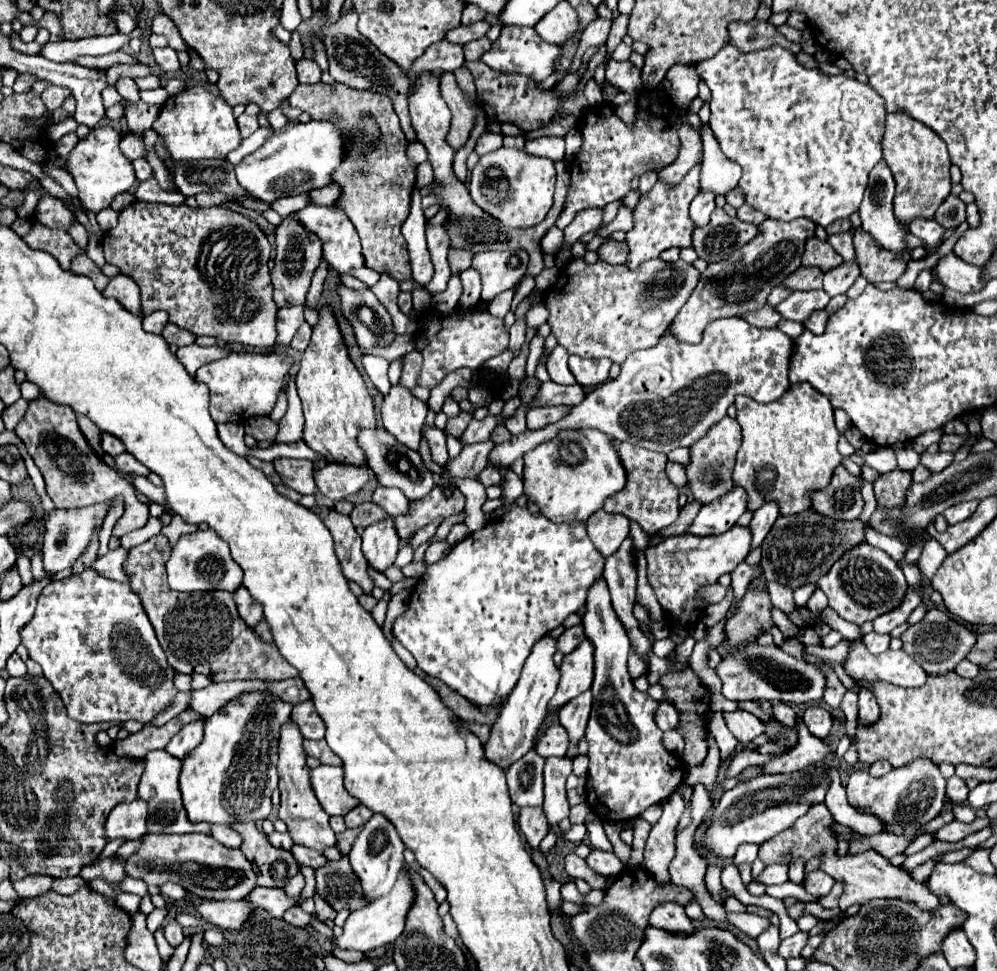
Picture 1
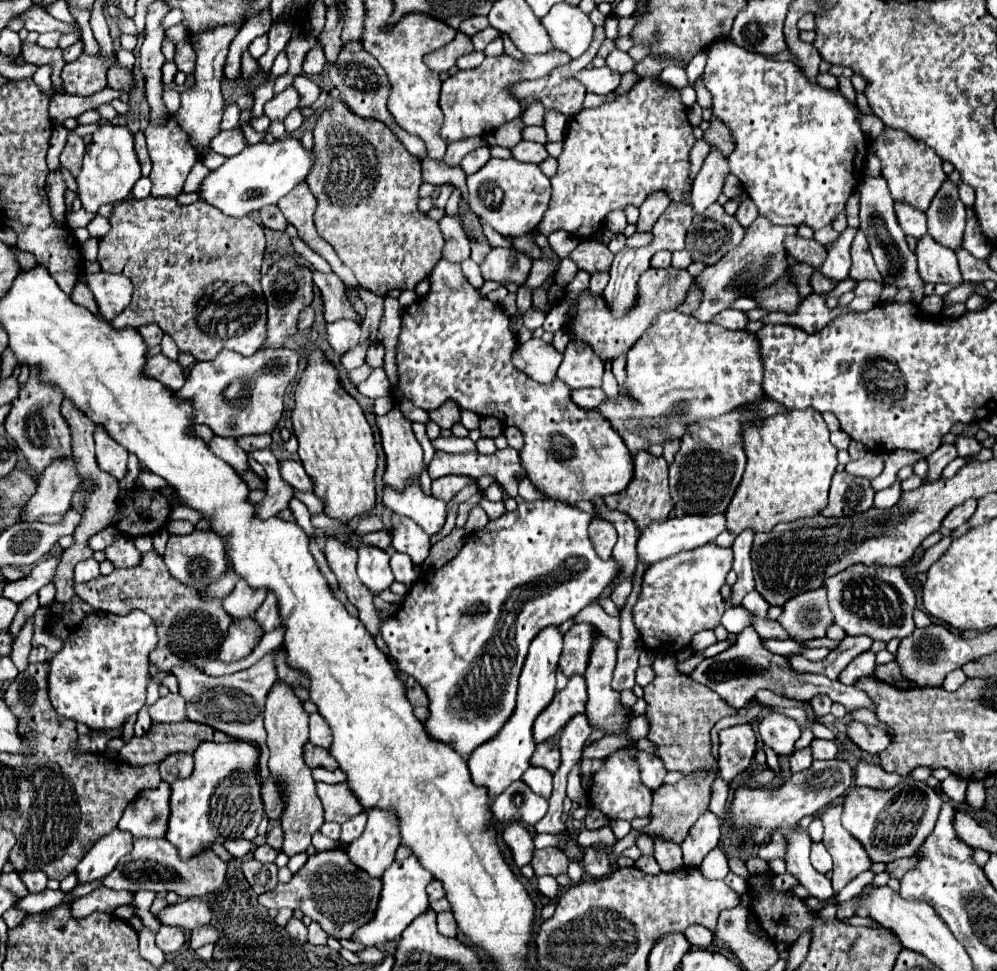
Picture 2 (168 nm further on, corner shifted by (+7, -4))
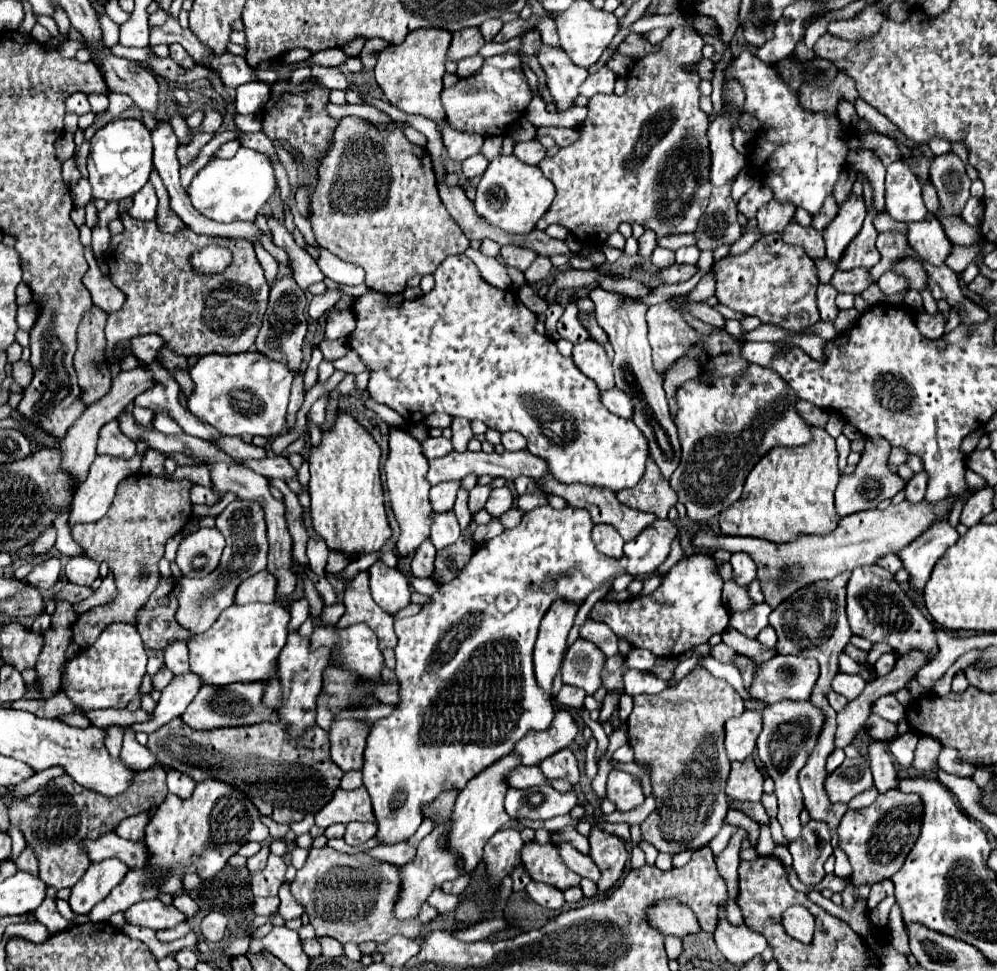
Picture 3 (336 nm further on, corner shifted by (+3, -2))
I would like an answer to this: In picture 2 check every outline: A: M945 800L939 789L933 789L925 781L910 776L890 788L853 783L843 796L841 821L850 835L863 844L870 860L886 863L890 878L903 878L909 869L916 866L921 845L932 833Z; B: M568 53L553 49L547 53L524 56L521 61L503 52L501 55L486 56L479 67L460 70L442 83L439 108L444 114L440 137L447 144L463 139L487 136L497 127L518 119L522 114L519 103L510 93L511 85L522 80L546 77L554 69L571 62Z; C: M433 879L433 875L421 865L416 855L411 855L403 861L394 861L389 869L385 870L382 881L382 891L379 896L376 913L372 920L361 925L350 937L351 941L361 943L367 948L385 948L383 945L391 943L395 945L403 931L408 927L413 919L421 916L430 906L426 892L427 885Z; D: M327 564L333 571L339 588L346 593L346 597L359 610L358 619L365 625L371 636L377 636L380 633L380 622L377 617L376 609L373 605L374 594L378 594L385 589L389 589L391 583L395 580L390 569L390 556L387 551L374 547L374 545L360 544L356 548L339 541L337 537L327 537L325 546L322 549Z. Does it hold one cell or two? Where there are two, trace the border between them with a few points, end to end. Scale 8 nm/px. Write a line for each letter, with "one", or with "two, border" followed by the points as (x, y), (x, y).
A: two, border (919, 850), (916, 850), (909, 856), (891, 860), (887, 864)
B: one
C: one
D: two, border (356, 548), (357, 560), (355, 570), (357, 576), (374, 593)

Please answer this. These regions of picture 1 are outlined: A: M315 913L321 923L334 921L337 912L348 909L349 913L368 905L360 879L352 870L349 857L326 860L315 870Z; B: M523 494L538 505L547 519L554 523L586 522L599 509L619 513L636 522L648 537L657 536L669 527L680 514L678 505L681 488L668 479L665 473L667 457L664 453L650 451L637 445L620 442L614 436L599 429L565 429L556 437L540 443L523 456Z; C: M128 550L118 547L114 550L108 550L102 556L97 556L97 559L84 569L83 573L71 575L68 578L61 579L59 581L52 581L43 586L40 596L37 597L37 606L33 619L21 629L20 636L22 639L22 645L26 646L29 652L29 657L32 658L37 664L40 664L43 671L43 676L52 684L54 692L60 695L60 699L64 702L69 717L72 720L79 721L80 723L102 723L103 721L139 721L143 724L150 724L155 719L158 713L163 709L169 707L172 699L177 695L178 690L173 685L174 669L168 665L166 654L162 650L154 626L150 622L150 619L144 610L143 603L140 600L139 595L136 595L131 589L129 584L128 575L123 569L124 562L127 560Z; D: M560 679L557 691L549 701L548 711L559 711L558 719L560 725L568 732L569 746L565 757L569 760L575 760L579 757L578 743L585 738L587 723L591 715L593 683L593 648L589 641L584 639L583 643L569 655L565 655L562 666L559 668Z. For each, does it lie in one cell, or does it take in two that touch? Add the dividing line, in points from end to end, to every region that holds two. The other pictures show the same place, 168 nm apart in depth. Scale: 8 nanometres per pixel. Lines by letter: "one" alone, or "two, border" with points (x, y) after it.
A: two, border (316, 895), (319, 895), (336, 912)
B: two, border (616, 440), (614, 445), (626, 473), (626, 482), (620, 490), (602, 503), (602, 508)
C: two, border (91, 565), (94, 571), (108, 579), (128, 582)
D: two, border (590, 690), (588, 689), (580, 693), (559, 710)

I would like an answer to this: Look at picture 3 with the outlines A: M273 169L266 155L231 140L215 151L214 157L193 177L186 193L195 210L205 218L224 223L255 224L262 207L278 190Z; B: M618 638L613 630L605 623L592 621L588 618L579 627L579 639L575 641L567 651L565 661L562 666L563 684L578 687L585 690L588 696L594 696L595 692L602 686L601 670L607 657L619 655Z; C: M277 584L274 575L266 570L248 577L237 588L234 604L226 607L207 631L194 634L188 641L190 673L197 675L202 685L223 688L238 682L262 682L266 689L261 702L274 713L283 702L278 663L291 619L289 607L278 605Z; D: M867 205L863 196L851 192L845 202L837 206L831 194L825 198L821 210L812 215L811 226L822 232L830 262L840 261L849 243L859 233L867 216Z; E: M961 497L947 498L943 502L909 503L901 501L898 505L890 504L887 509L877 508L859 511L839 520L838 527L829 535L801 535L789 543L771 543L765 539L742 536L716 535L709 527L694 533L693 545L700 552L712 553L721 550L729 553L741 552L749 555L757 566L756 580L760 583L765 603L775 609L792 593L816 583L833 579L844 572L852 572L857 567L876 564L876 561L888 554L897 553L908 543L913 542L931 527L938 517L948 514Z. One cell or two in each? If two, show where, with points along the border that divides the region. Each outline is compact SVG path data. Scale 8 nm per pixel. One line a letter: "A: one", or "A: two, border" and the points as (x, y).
A: two, border (240, 146), (228, 158), (213, 157)
B: two, border (579, 638), (590, 640), (606, 657)
C: two, border (276, 601), (268, 603), (253, 601), (244, 604), (234, 604)
D: two, border (838, 206), (836, 213), (824, 227), (823, 231)
E: one

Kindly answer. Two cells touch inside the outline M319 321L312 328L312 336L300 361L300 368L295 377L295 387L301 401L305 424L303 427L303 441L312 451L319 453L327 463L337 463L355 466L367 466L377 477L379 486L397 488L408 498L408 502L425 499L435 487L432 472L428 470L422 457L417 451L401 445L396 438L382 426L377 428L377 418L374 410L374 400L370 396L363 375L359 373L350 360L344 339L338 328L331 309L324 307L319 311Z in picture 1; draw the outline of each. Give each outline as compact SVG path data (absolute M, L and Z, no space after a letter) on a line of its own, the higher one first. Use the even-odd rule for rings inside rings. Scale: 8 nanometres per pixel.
M326 306L319 311L319 315L320 319L312 328L308 348L305 349L304 356L300 361L300 371L294 379L305 417L303 441L312 451L322 455L327 463L367 466L366 455L361 449L357 437L364 429L374 430L377 428L374 400L370 396L363 375L350 360L340 328L338 328L338 322L331 309Z
M382 426L374 430L364 429L358 435L358 443L367 458L367 467L370 467L377 477L379 486L397 488L408 498L408 502L425 499L435 487L432 472L428 470L422 457L417 451L401 445L396 438Z

